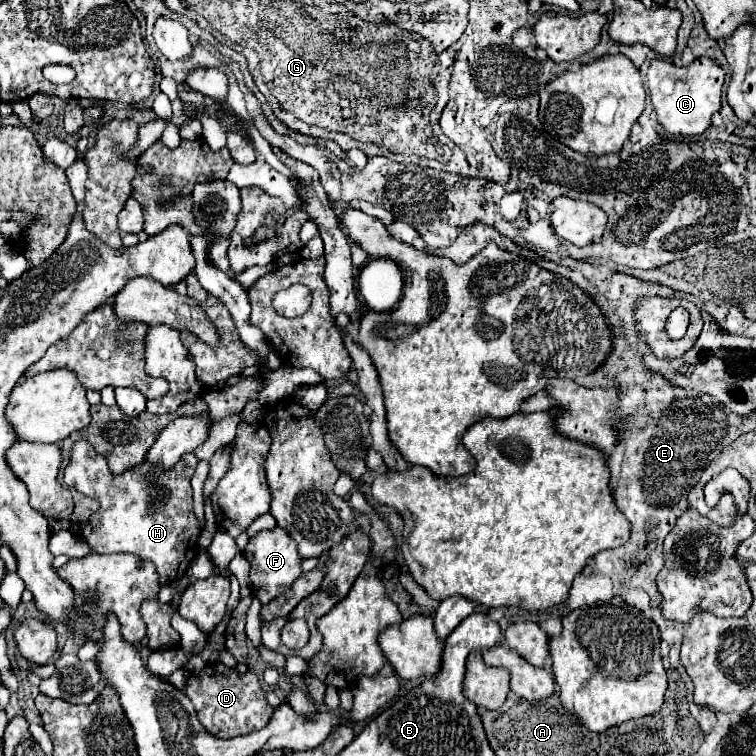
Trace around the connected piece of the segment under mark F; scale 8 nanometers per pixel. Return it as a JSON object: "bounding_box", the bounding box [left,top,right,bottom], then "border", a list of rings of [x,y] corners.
{"bounding_box":[243,526,303,604],"border":[[[279,526],[275,530],[263,530],[255,538],[251,538],[243,554],[251,564],[251,586],[255,590],[253,596],[261,604],[267,604],[273,598],[277,598],[279,594],[283,594],[285,590],[289,590],[291,584],[303,574],[301,572],[303,558],[297,554],[297,544],[289,536],[289,532]]]}

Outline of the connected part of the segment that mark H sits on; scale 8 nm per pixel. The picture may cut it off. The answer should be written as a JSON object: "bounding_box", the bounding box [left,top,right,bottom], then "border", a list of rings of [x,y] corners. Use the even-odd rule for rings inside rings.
{"bounding_box":[65,440,201,584],"border":[[[77,440],[71,464],[65,468],[65,484],[99,500],[99,510],[89,518],[91,534],[85,534],[93,552],[137,554],[157,566],[161,584],[171,584],[177,582],[177,578],[183,578],[189,562],[197,556],[197,538],[201,534],[201,524],[193,512],[193,488],[189,484],[195,466],[195,454],[185,454],[171,468],[143,460],[133,470],[115,476],[101,454],[97,454],[85,440]]]}

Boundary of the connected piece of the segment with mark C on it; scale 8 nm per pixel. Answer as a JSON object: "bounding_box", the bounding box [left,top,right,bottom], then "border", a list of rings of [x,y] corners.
{"bounding_box":[647,56,725,136],"border":[[[707,56],[697,58],[689,66],[677,66],[671,60],[663,60],[663,58],[651,60],[649,72],[647,72],[647,86],[649,86],[649,92],[651,92],[653,110],[657,112],[659,124],[673,136],[697,136],[697,134],[703,134],[711,126],[711,116],[721,108],[723,80],[725,80],[725,70],[721,66],[717,66]]]}

